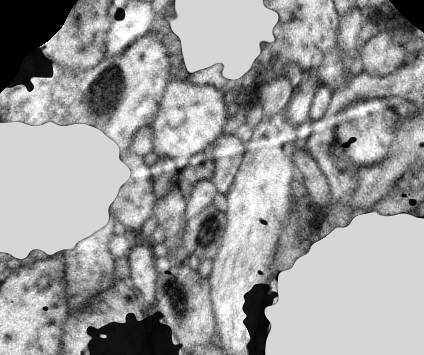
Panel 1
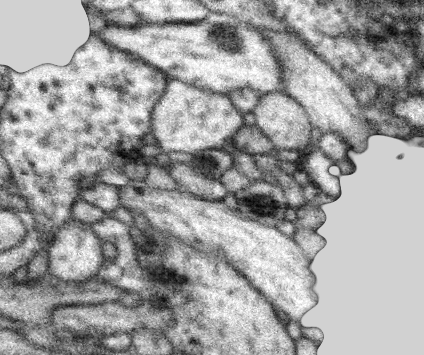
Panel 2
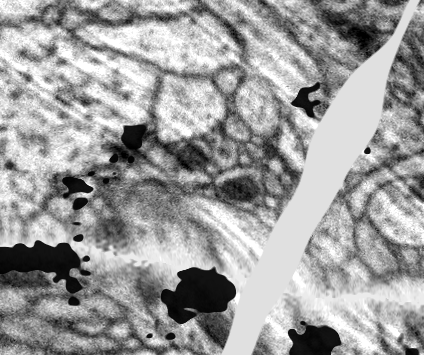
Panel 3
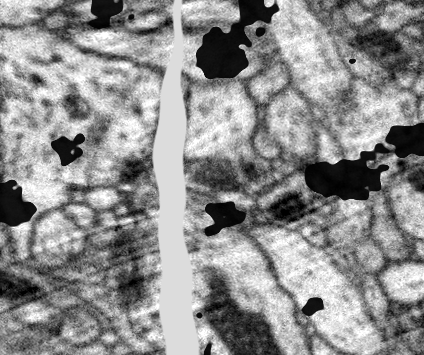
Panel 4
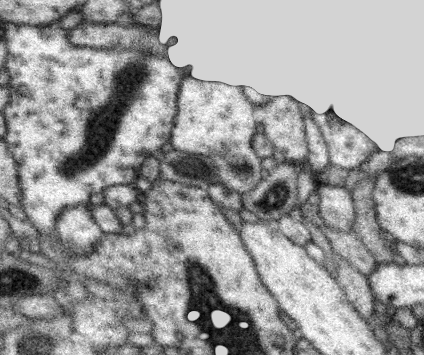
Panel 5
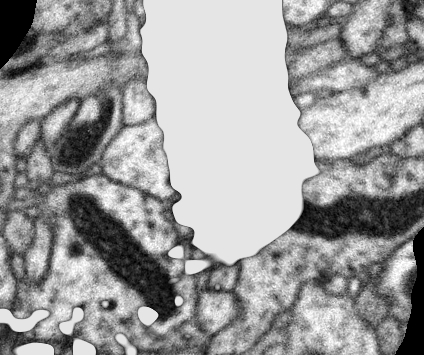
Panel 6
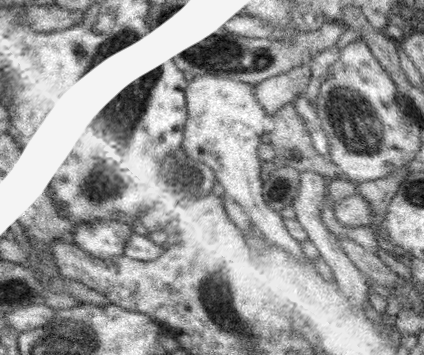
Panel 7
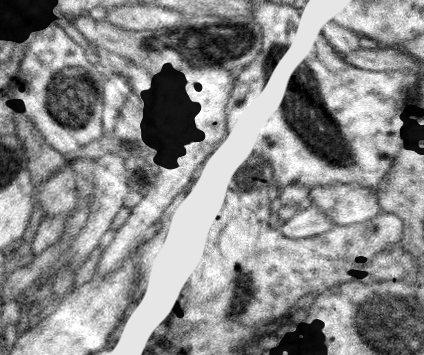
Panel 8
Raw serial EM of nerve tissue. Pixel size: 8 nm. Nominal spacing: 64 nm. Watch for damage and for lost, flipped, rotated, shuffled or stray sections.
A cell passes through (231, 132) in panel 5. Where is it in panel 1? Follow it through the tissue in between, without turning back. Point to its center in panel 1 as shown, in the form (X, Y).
(187, 119)

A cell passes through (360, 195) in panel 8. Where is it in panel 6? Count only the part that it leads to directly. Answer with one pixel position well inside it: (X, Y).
(216, 307)

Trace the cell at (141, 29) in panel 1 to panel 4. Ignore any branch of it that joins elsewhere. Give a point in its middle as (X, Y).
(203, 12)

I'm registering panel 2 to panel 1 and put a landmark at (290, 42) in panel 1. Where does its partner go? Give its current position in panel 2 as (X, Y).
(68, 149)

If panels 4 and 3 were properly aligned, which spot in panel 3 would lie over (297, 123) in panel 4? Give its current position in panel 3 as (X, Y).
(263, 109)

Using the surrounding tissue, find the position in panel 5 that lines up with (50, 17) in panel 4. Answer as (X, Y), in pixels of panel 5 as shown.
(68, 14)

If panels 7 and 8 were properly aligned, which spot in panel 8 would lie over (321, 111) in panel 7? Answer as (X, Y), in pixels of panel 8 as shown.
(100, 93)

